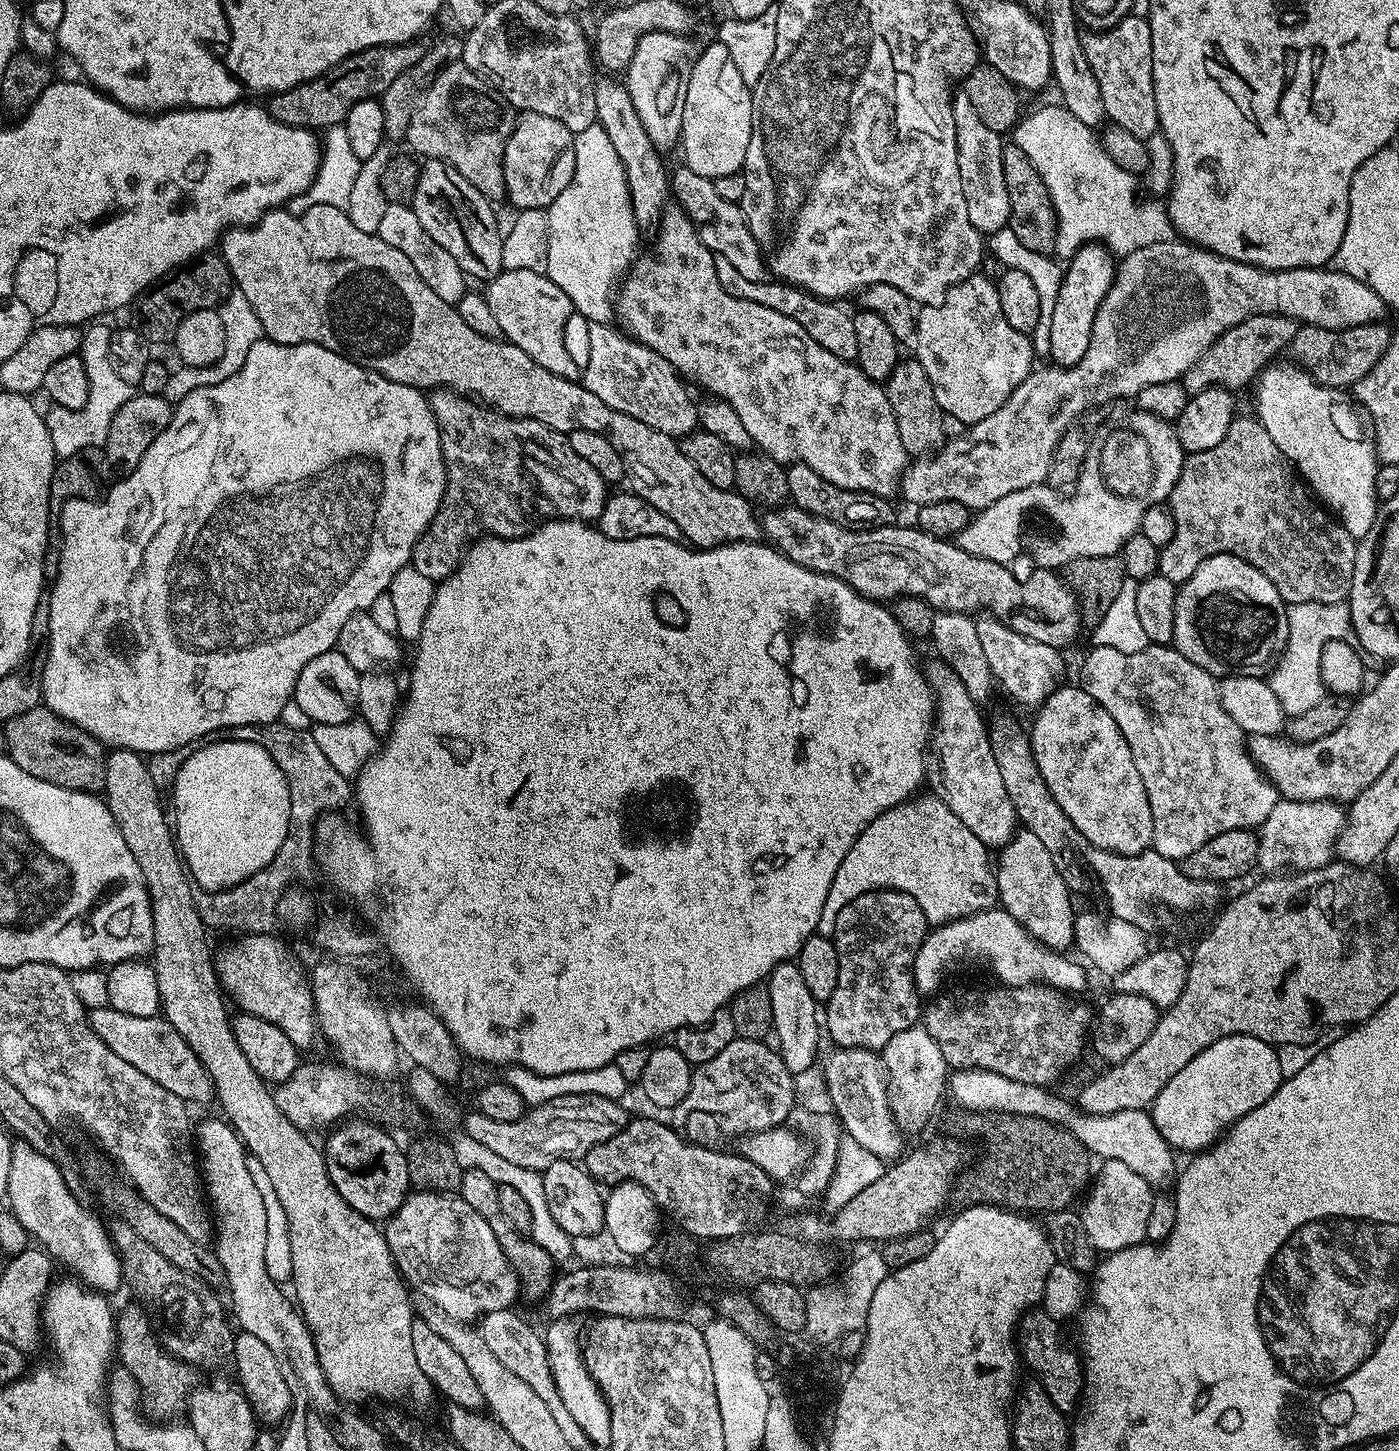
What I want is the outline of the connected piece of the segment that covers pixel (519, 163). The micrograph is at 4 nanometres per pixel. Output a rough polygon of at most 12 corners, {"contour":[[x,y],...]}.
{"contour":[[521,111],[504,151],[516,210],[547,210],[570,186],[572,131]]}

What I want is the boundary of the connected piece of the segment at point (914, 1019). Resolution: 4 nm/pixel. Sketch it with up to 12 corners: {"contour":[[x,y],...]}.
{"contour":[[905,892],[842,906],[836,1048],[883,1050],[917,1027],[930,925]]}

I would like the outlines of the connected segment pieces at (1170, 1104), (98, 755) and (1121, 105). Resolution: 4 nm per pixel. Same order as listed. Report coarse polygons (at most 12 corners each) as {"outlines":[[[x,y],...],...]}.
{"outlines":[[[1253,1036],[1202,1050],[1150,1115],[1173,1150],[1211,1147],[1281,1082]],[[46,706],[3,728],[8,757],[66,790],[103,793],[105,745]],[[1143,15],[1083,37],[1105,117],[1139,140],[1159,129]]]}

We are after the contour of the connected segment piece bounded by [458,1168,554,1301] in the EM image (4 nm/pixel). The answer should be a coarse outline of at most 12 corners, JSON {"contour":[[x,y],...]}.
{"contour":[[464,1173],[458,1194],[492,1224],[523,1299],[551,1291],[553,1253],[504,1219],[497,1185]]}

